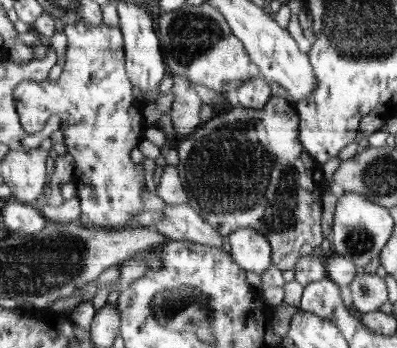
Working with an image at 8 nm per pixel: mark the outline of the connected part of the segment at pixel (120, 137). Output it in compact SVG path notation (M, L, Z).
M77 21L64 27L68 38L66 56L62 61L63 71L57 81L25 81L16 88L16 108L20 121L29 133L44 129L52 117L61 116L61 129L67 154L74 160L74 178L78 184L77 198L81 212L79 222L88 227L127 230L141 228L133 217L143 210L141 190L145 186L145 170L129 158L131 150L138 147L143 134L143 116L135 104L133 84L127 73L127 53L124 51L124 37L119 27L105 23L94 25Z

